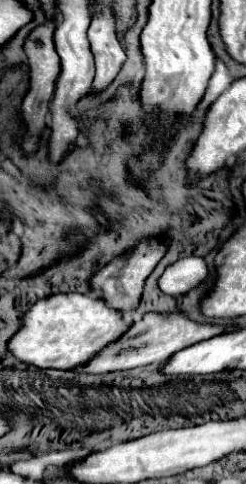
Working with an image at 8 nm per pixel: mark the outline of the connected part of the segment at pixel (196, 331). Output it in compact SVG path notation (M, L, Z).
M146 314L142 320L134 322L134 326L122 334L116 342L110 342L110 346L104 346L90 362L72 368L74 372L82 374L106 374L106 372L118 372L118 370L128 370L128 368L138 368L146 364L162 364L166 358L170 358L174 352L196 344L200 340L206 340L210 336L228 332L230 328L216 326L216 324L196 324L182 314L170 314L170 316L160 316L160 314Z

